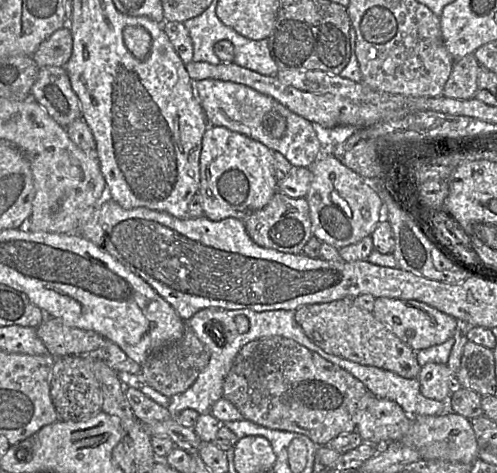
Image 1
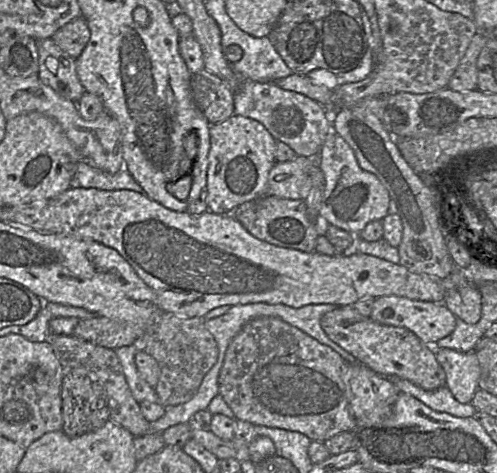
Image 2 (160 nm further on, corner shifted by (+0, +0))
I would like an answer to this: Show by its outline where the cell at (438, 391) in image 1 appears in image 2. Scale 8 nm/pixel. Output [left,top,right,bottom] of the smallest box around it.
[434,348,480,403]

